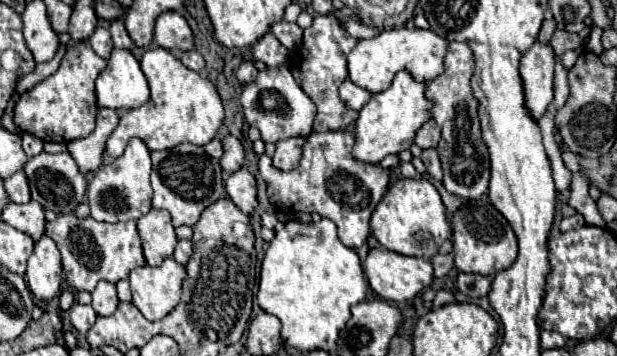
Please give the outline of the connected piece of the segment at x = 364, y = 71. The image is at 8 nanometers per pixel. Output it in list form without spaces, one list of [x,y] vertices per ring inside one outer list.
[[[389,29],[383,31],[371,39],[361,39],[355,49],[347,57],[347,69],[349,69],[349,79],[359,85],[361,89],[367,89],[369,93],[381,93],[385,91],[395,73],[407,71],[415,77],[415,81],[431,81],[439,73],[443,73],[443,57],[447,53],[447,41],[433,31],[423,31],[423,29]]]

